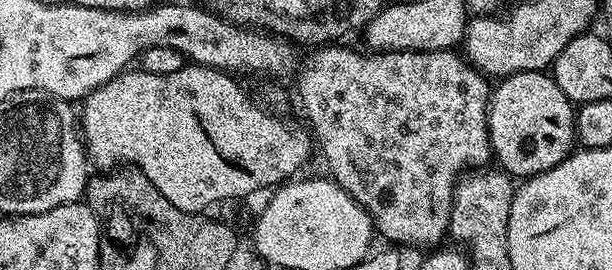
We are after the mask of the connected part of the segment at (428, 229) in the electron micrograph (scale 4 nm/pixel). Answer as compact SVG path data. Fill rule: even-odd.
M323 44L311 55L302 59L297 70L299 78L299 98L303 101L303 110L307 113L306 121L317 143L317 150L323 153L327 161L330 177L357 204L365 208L365 212L371 218L372 227L383 238L388 238L396 247L399 246L427 246L435 248L444 237L448 237L447 225L451 219L451 201L455 191L455 183L459 181L459 175L464 173L465 168L483 168L492 161L491 141L489 140L489 128L487 127L487 104L491 100L492 83L475 69L462 53L454 49L449 50L380 50L378 52L364 52L362 49L350 50L347 44Z

